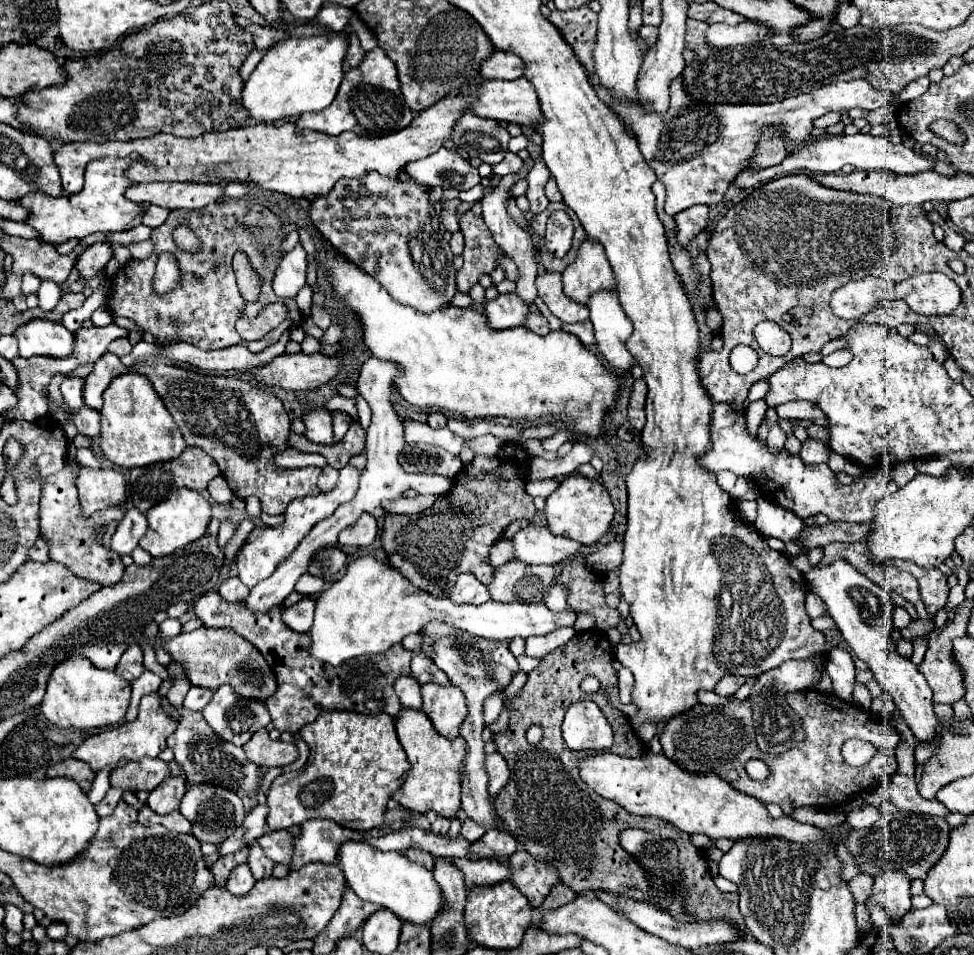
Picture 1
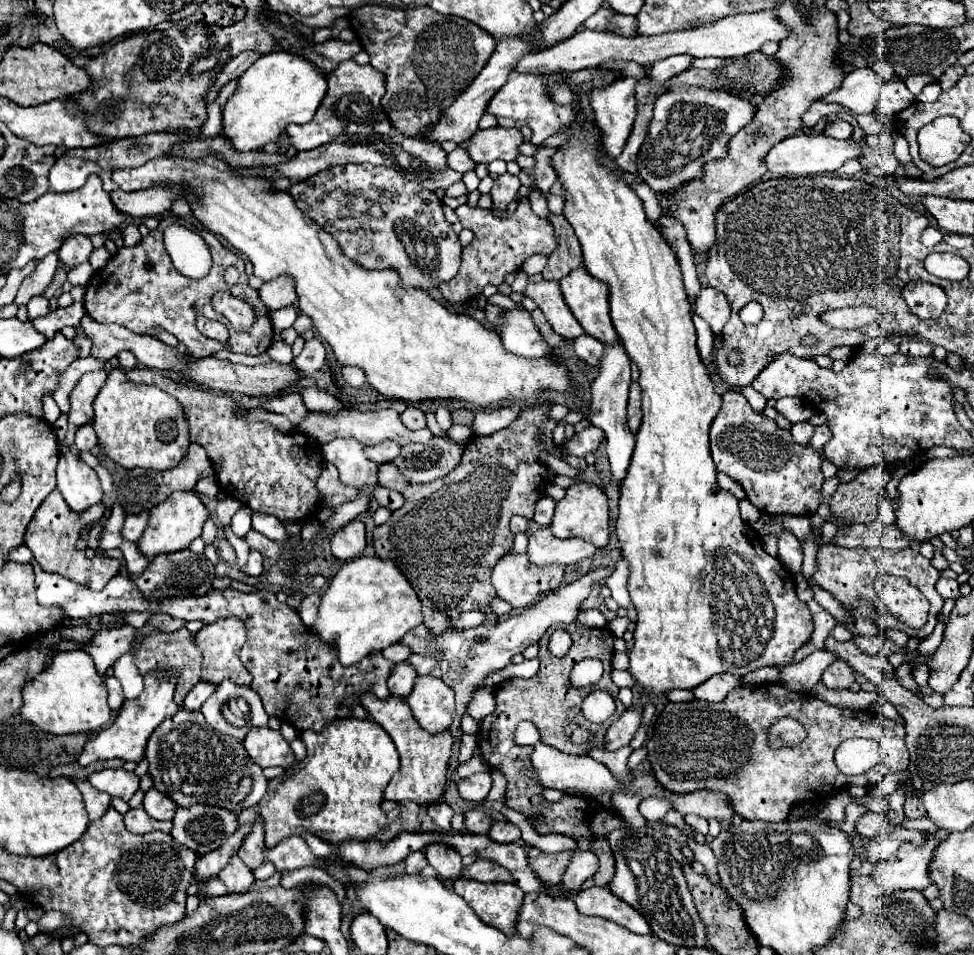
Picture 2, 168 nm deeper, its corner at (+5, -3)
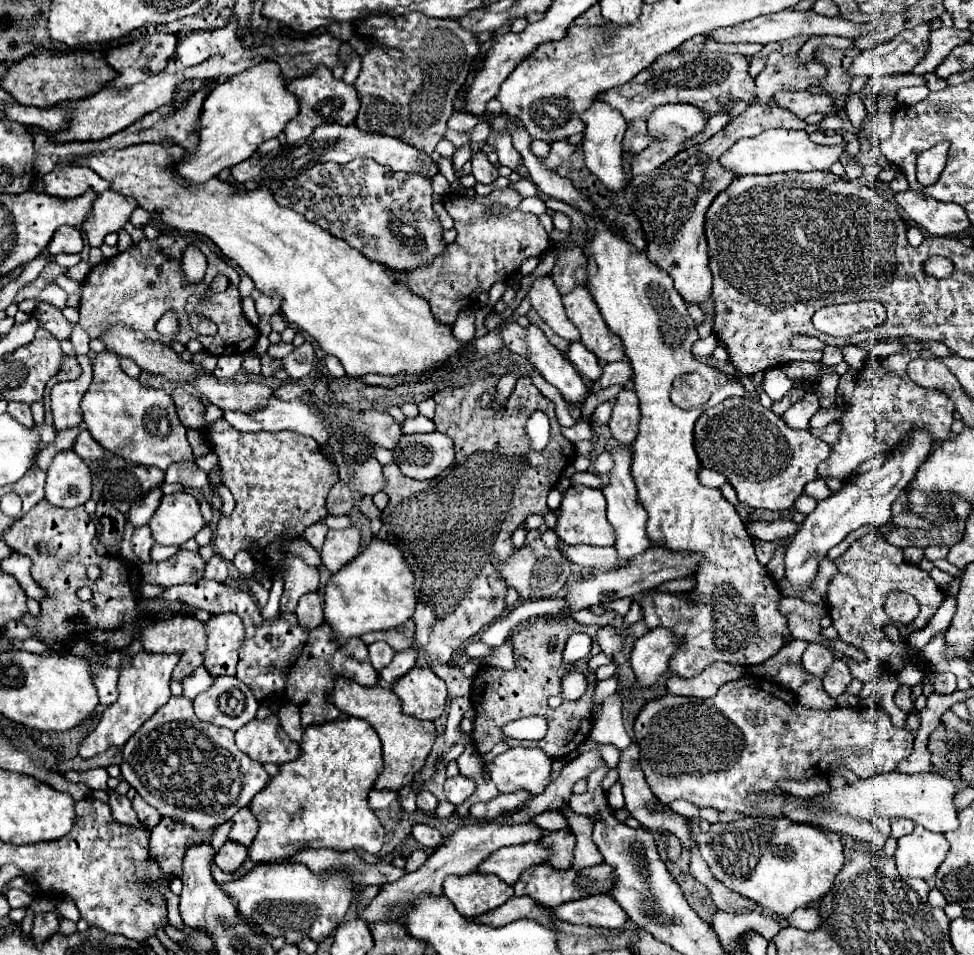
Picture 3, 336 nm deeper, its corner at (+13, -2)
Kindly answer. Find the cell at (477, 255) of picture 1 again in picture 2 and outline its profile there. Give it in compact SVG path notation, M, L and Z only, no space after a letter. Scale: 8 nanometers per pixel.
M518 201L516 213L510 217L494 217L492 211L480 209L480 207L468 207L460 205L456 209L456 215L462 223L462 227L470 229L474 233L472 243L462 251L462 265L456 273L456 277L448 283L442 283L438 289L444 297L444 301L450 303L466 303L472 297L480 295L488 283L500 285L504 283L506 273L514 273L520 269L524 259L528 259L534 253L552 255L552 249L556 249L556 231L552 229L552 223L548 219L536 217L530 211L524 211L524 201Z

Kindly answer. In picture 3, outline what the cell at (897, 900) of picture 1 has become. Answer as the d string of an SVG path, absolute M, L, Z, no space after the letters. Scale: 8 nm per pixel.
M916 826L914 832L898 840L896 866L900 876L918 876L932 882L936 868L948 854L948 840L940 832L928 832L922 826Z

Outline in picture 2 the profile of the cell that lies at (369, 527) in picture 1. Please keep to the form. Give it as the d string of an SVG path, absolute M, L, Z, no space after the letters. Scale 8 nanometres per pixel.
M350 521L346 527L342 527L330 541L332 555L340 561L350 561L360 555L364 555L366 547L366 531L362 521Z

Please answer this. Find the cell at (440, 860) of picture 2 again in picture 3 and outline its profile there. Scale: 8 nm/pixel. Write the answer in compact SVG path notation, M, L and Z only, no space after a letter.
M414 824L412 826L412 836L414 836L416 842L424 844L426 848L436 848L442 842L442 834L436 828L426 826L426 824Z

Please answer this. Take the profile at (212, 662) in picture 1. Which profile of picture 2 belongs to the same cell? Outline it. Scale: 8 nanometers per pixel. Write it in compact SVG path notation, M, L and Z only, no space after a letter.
M230 617L230 619L220 619L216 623L204 625L196 633L196 645L202 651L202 681L218 685L220 681L224 681L228 677L236 685L248 687L252 683L252 675L248 673L248 669L244 669L244 665L240 661L240 649L244 643L246 643L246 629L240 619Z

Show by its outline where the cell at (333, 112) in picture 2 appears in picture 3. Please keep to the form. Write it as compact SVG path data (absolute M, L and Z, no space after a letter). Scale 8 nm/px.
M318 66L310 76L290 80L288 82L288 92L298 96L298 106L300 106L298 116L292 118L284 128L288 144L294 144L296 140L308 138L312 134L312 130L320 124L328 124L328 122L352 124L356 114L358 114L358 108L360 108L360 98L356 96L356 88L344 84L342 80L334 80L332 72L324 66Z

